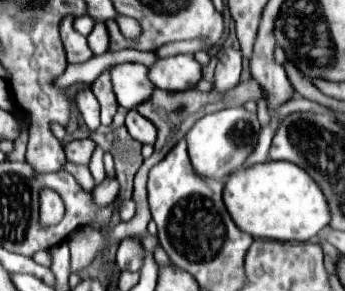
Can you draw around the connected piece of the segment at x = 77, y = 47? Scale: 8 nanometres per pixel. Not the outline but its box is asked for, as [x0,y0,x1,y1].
[61,17,93,63]

